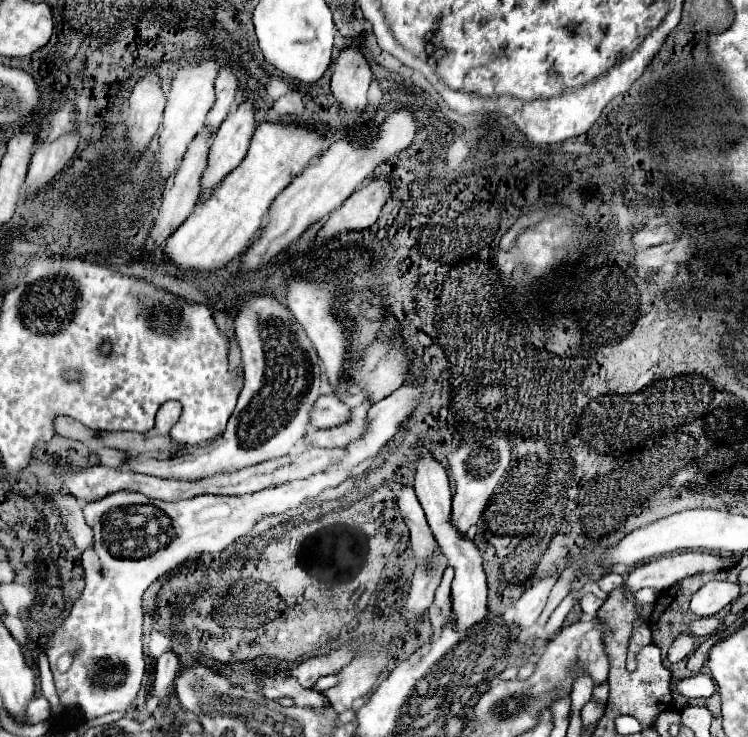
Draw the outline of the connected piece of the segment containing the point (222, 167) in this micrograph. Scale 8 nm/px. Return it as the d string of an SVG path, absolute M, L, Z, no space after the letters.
M252 100L242 102L216 132L208 156L208 168L202 176L202 194L208 194L228 172L232 172L248 154L252 132L256 130L256 106Z

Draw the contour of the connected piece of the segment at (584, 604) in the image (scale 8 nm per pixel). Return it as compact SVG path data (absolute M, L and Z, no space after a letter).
M586 594L586 596L580 600L580 608L582 608L582 612L584 612L584 618L596 616L596 612L600 610L602 604L604 604L602 598L598 598L598 596L594 596L594 594Z

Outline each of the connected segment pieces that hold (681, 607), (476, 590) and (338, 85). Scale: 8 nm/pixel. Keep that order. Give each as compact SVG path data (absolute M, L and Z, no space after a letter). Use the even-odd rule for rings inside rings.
M732 568L724 572L696 574L696 576L684 578L678 584L674 584L672 588L660 592L650 628L652 628L652 642L662 650L662 654L666 654L668 646L674 642L678 634L690 628L690 622L698 619L690 612L688 604L690 604L692 594L708 580L732 580Z
M422 448L420 452L420 460L416 466L416 480L414 480L414 488L416 488L416 496L426 512L426 520L434 532L434 538L438 542L438 546L442 548L442 554L448 558L448 564L454 568L456 576L452 582L452 610L456 614L456 628L458 630L466 630L472 624L480 622L482 618L488 616L488 608L486 608L486 572L482 568L482 556L480 550L476 548L476 544L462 534L458 528L454 528L452 524L452 494L450 494L450 484L448 484L448 474L446 470L430 456L430 452L426 448Z
M344 48L332 70L332 94L340 102L340 108L350 112L364 110L368 104L372 68L360 48Z

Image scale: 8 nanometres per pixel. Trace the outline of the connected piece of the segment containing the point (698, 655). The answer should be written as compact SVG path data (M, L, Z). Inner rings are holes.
M714 634L714 636L712 636L712 638L708 638L704 644L700 644L700 648L698 648L694 654L690 654L690 656L688 656L688 670L690 670L690 672L700 672L700 668L704 666L706 658L708 658L710 648L712 648L720 638L722 638L720 634Z

